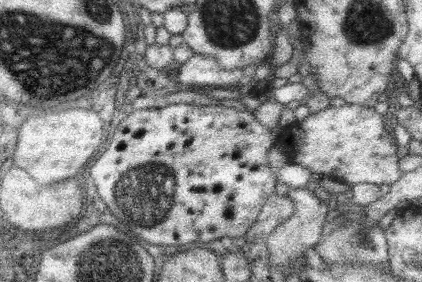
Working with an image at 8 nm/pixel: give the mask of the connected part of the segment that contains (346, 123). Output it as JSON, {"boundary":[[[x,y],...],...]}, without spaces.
{"boundary":[[[349,103],[341,107],[328,105],[305,119],[295,121],[285,129],[285,133],[289,133],[290,163],[350,186],[356,183],[390,185],[402,174],[398,168],[401,150],[396,146],[392,133],[385,130],[381,117],[371,107]]]}

